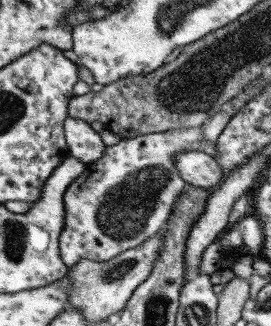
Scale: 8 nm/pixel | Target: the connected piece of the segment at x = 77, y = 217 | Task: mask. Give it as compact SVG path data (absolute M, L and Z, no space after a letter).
M203 128L189 130L169 130L120 139L118 144L106 146L104 155L95 162L87 163L81 176L68 186L64 194L65 224L60 236L60 255L68 267L83 259L94 262L107 262L124 250L135 248L150 236L159 233L166 226L178 196L184 192L185 182L174 163L178 152L200 150Z

